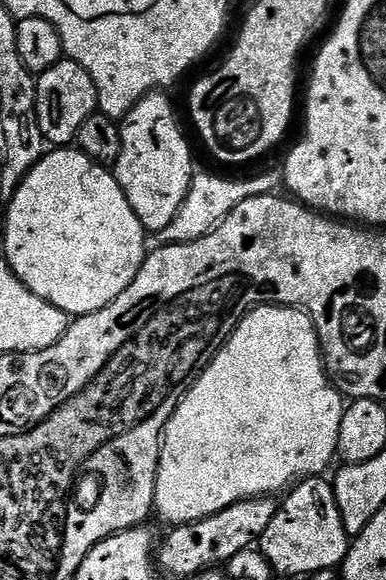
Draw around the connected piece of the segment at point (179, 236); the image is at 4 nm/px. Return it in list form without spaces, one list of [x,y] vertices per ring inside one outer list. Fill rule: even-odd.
[[[275,168],[273,172],[267,172],[261,176],[251,178],[249,180],[229,180],[215,174],[207,174],[205,172],[196,173],[191,180],[190,190],[187,193],[185,200],[178,209],[176,216],[167,228],[159,232],[160,241],[164,245],[175,245],[177,243],[189,243],[193,240],[200,239],[201,236],[207,235],[212,228],[219,225],[221,219],[228,215],[237,204],[245,199],[252,198],[253,196],[274,193],[282,185],[282,171]]]

